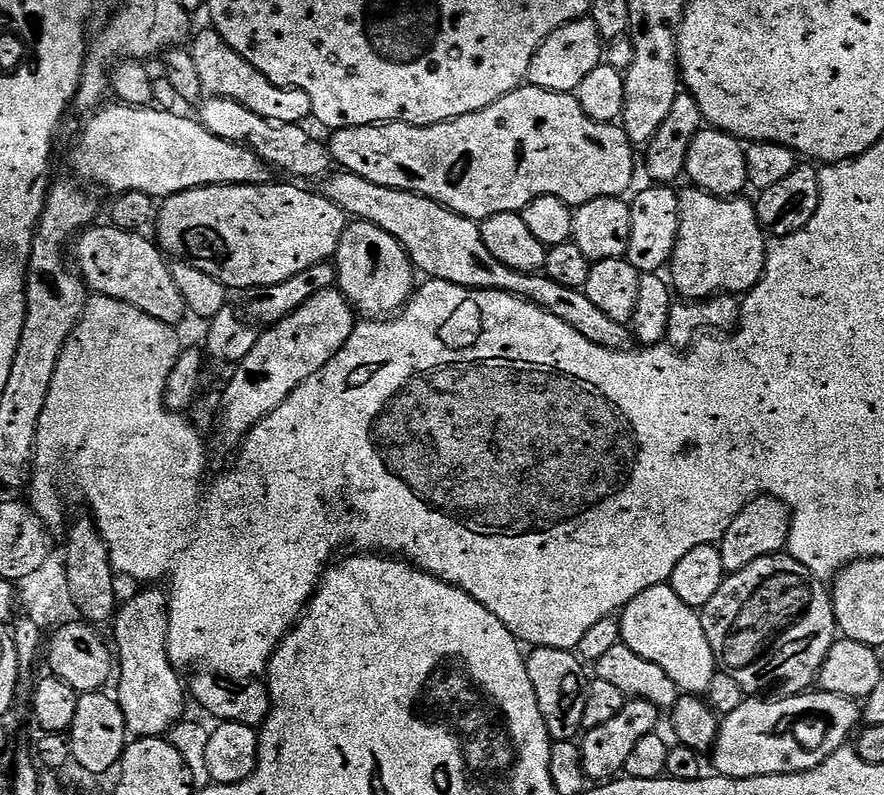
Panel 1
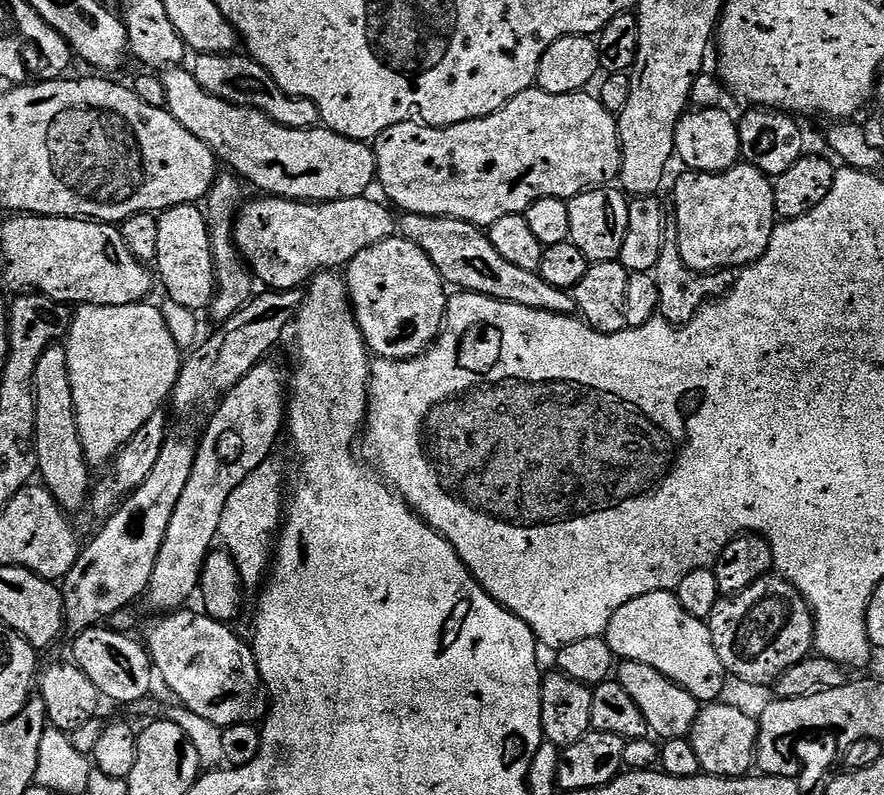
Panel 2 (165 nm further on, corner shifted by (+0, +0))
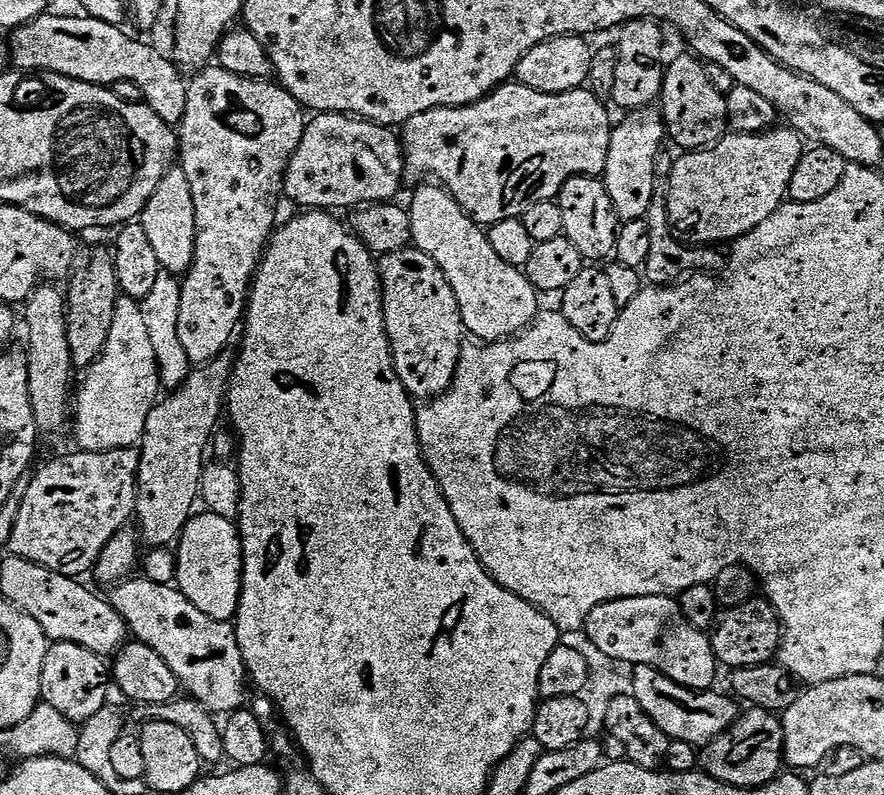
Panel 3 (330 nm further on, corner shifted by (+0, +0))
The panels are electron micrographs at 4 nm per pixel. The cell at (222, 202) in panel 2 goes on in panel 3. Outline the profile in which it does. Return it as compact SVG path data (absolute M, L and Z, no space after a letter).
M204 66L197 72L200 73L188 80L186 114L178 125L178 164L179 167L183 168L186 178L190 178L190 190L194 194L194 222L196 223L194 258L190 270L184 273L180 285L181 305L179 307L178 335L183 349L186 350L186 357L188 357L190 364L192 366L203 366L229 351L228 343L231 342L232 335L235 332L237 335L246 315L248 294L252 291L252 282L256 278L256 271L260 268L260 262L268 248L268 241L272 239L272 233L278 227L276 211L279 210L280 200L282 201L284 196L284 175L288 173L288 163L292 156L298 150L300 143L304 141L306 109L279 83L273 82L271 79L242 78L238 74L230 74L230 70L219 66Z

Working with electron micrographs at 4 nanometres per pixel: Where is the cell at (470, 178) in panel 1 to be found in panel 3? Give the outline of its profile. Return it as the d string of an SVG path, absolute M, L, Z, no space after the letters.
M509 82L501 84L500 87L484 97L483 100L473 104L467 104L461 108L435 108L434 110L426 110L422 114L414 114L414 118L410 118L402 126L404 163L407 175L409 177L424 176L420 178L435 178L459 202L462 210L466 210L466 214L470 214L472 219L481 226L491 226L503 220L514 220L523 217L524 211L530 206L534 206L534 202L556 200L559 197L562 186L566 186L566 182L570 178L575 176L603 177L614 127L614 120L608 117L604 104L605 101L597 96L595 92L584 88L575 88L573 92L563 92L562 94L546 94L538 90L530 90L525 84L519 82Z

